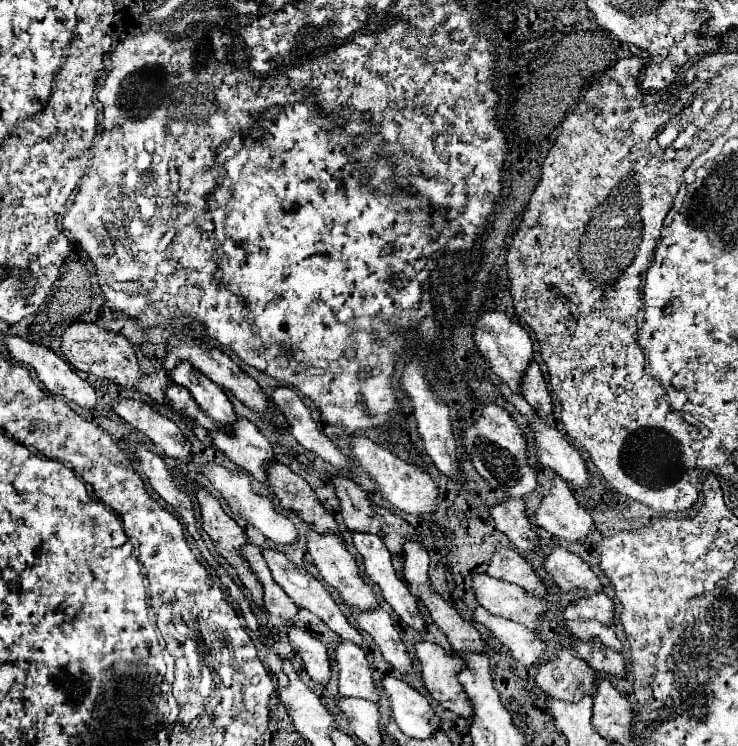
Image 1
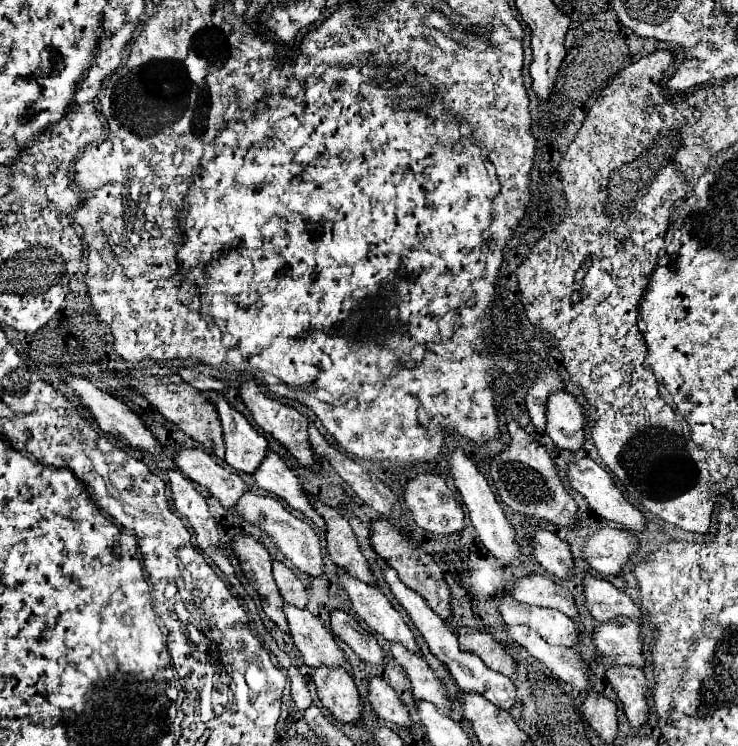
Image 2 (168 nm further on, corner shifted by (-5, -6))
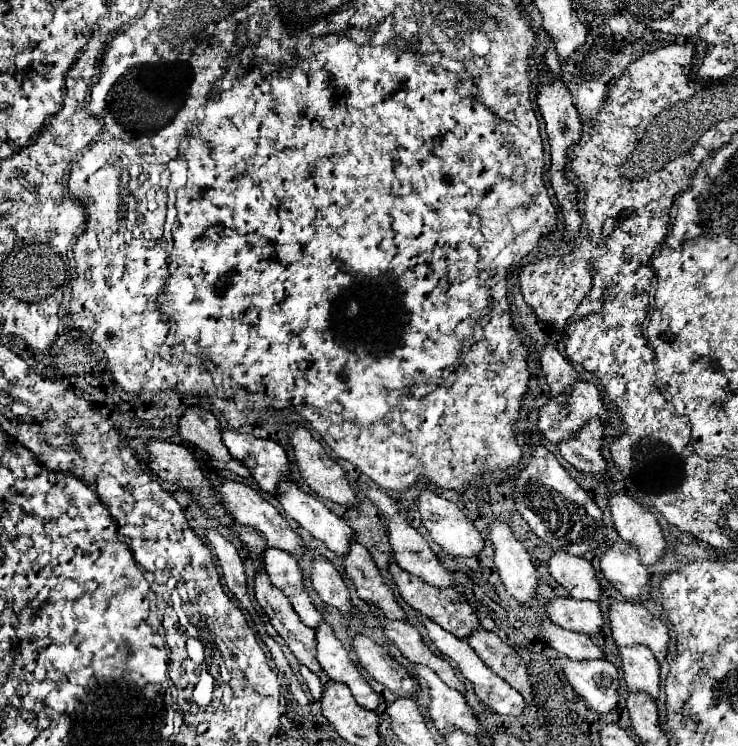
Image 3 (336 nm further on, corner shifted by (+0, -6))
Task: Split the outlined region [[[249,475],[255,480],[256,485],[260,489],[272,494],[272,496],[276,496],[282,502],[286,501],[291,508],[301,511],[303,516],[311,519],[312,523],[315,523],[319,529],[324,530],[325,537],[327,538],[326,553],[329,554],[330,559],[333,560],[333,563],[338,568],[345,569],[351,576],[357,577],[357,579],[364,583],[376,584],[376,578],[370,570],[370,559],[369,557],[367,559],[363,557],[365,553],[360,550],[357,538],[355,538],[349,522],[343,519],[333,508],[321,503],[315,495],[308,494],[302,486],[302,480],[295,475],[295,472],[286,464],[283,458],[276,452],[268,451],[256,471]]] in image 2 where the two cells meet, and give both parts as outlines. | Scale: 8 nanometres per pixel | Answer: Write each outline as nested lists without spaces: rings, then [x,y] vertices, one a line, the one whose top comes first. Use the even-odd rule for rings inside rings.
[[[268,451],[256,471],[249,474],[263,491],[286,501],[291,508],[301,511],[319,529],[325,529],[323,518],[313,509],[302,480],[276,452]]]
[[[308,494],[308,498],[315,512],[325,523],[324,533],[327,538],[325,550],[333,563],[364,583],[376,584],[376,578],[370,570],[370,559],[363,557],[365,553],[360,550],[349,522],[333,508],[321,503],[315,495]]]

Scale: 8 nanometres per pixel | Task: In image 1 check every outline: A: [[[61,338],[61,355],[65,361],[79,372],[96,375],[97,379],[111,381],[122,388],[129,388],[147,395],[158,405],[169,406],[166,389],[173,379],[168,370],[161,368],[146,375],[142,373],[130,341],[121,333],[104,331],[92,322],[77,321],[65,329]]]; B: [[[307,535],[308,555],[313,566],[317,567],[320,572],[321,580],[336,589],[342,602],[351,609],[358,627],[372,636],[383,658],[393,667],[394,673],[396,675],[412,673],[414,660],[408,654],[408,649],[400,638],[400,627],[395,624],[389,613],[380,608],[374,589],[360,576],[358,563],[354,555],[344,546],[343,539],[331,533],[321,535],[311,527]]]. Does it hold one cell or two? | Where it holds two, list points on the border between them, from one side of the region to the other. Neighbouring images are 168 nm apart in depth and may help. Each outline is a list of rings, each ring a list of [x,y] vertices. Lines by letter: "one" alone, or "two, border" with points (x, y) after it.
A: one
B: two, border (350, 608), (353, 607), (358, 611), (370, 611), (373, 608), (379, 608)

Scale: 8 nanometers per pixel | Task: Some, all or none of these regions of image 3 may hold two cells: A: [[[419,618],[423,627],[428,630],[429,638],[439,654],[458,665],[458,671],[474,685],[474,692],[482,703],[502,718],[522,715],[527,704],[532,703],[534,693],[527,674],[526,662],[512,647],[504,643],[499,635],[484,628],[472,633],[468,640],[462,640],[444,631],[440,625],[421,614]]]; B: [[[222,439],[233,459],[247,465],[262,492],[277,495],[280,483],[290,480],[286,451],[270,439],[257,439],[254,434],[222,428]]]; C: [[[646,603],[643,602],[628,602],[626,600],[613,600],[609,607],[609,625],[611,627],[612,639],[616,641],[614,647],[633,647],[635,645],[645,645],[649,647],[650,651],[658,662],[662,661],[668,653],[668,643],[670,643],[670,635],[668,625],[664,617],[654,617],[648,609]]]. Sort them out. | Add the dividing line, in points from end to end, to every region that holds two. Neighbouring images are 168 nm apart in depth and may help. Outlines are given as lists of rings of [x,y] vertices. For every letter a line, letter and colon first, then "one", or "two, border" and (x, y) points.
A: two, border (467, 640), (467, 644), (479, 658), (492, 671), (515, 688), (527, 703)
B: one
C: one

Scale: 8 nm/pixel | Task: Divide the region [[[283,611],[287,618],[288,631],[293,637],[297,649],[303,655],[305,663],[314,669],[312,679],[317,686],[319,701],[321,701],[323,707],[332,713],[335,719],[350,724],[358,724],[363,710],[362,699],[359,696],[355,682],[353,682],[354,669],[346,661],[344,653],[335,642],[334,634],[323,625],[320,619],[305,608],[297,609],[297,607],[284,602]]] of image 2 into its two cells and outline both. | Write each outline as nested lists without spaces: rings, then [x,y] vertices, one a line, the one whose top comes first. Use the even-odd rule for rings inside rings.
[[[284,602],[284,615],[288,631],[305,663],[311,668],[344,667],[349,674],[354,673],[344,653],[335,642],[335,636],[323,623],[305,608],[297,609]]]
[[[338,666],[334,668],[322,667],[314,668],[312,673],[313,683],[317,686],[317,695],[323,707],[332,713],[333,717],[341,722],[358,724],[360,715],[363,710],[362,699],[359,696],[358,689],[352,674],[349,674],[344,667]]]

